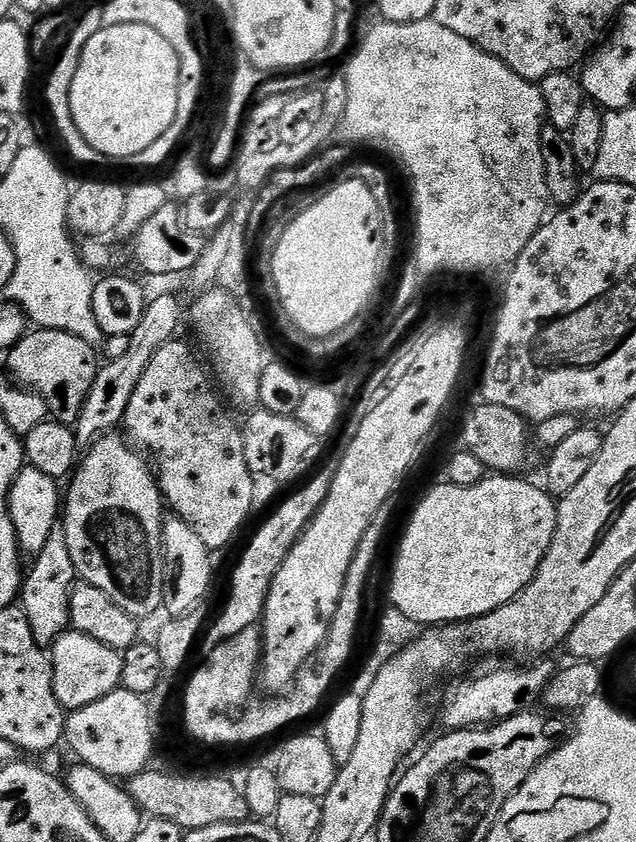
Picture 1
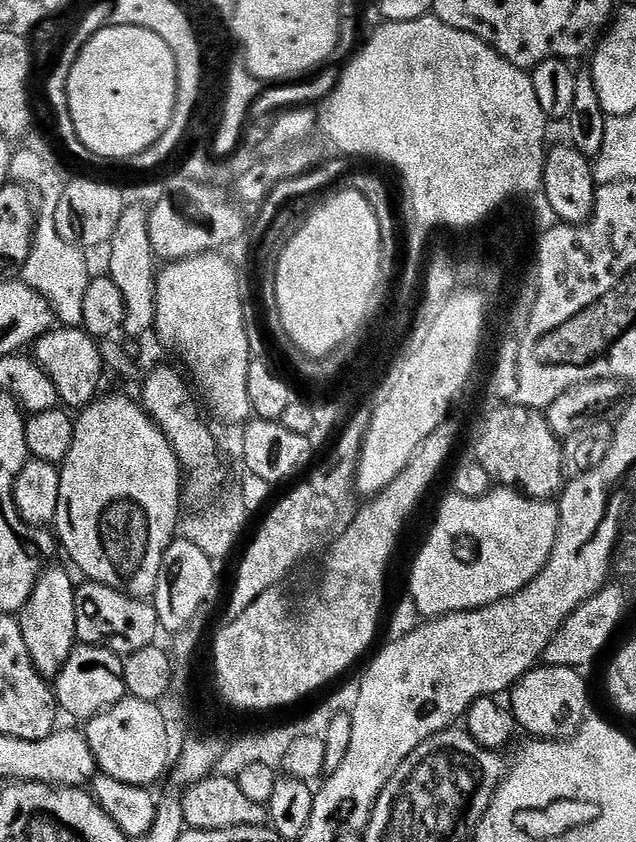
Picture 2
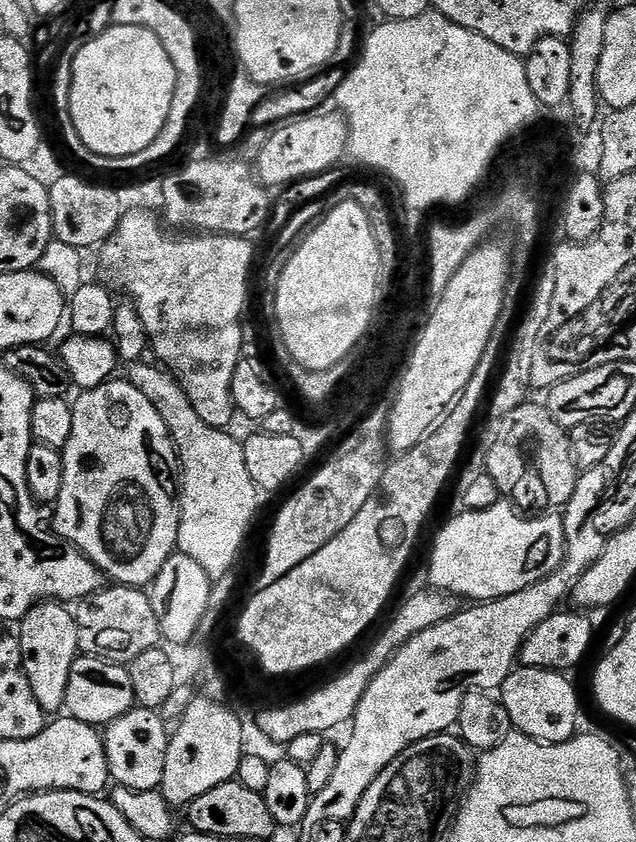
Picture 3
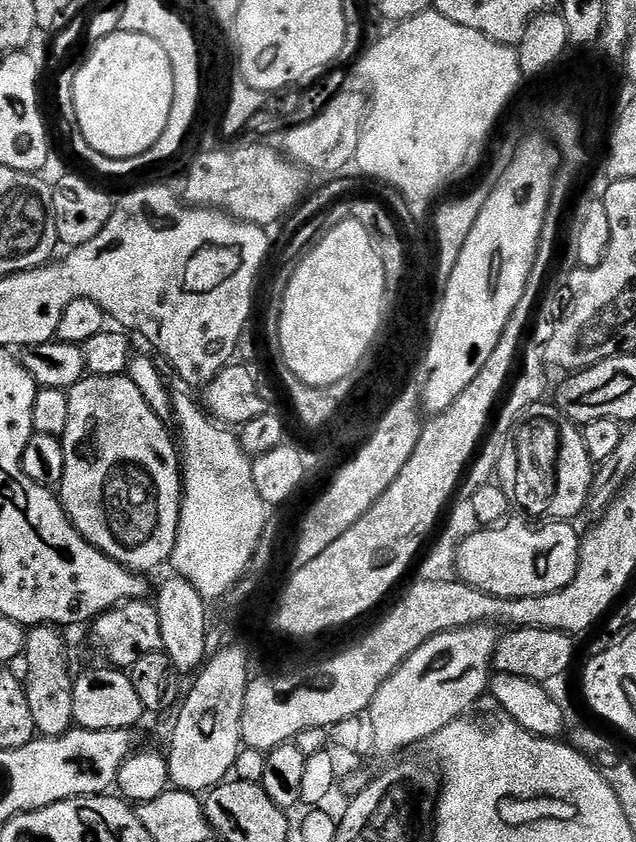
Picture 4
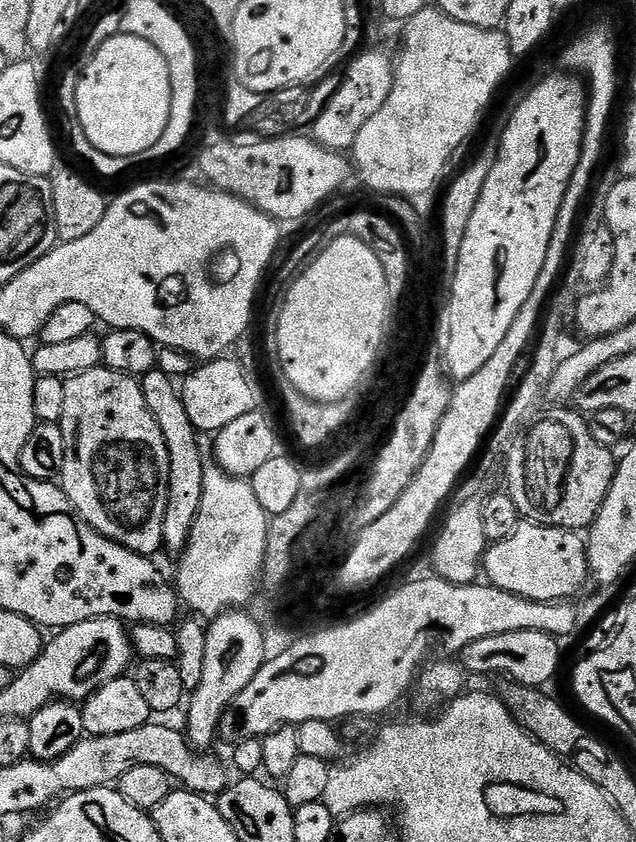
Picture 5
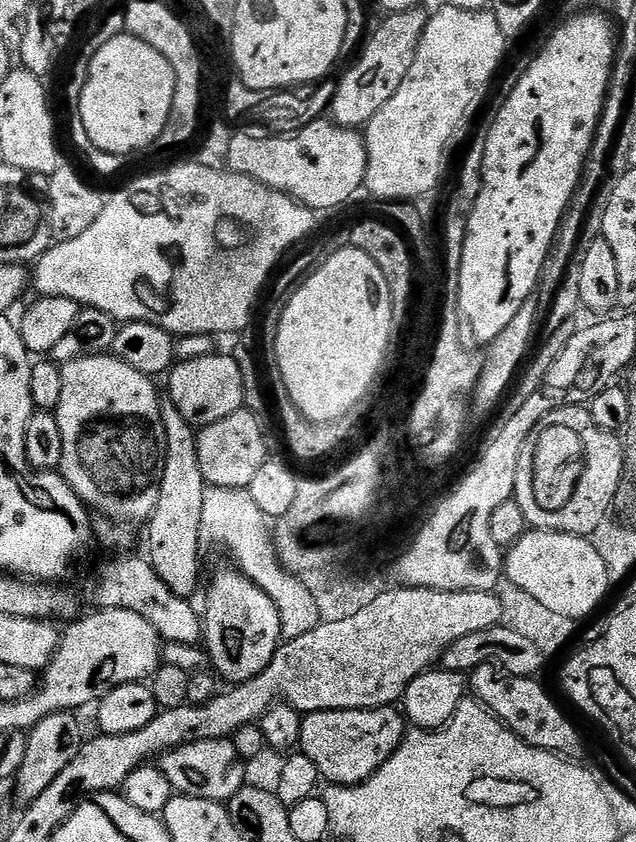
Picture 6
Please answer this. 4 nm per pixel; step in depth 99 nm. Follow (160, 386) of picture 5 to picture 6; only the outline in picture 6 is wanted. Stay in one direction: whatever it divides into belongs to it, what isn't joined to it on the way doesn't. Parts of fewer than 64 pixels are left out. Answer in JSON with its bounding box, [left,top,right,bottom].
[146,402,209,598]

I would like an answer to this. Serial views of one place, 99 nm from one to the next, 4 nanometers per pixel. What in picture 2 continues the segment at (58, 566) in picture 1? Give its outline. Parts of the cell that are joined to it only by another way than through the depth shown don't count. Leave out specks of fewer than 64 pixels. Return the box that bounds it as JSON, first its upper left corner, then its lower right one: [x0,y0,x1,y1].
[18,565,77,678]

